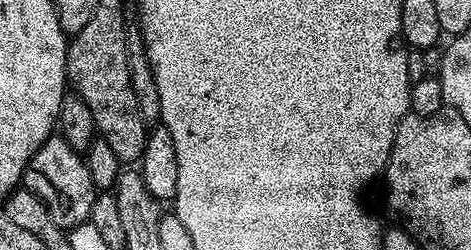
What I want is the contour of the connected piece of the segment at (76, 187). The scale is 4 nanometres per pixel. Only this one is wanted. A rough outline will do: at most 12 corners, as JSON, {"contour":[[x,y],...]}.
{"contour":[[51,135],[21,184],[64,230],[89,222],[83,154]]}

